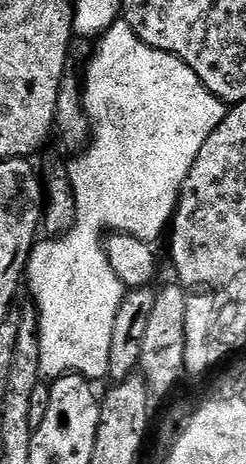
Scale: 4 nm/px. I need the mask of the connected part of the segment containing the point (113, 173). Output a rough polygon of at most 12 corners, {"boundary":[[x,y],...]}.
{"boundary":[[124,20],[60,80],[76,224],[24,275],[46,380],[107,377],[124,287],[228,113]]}

